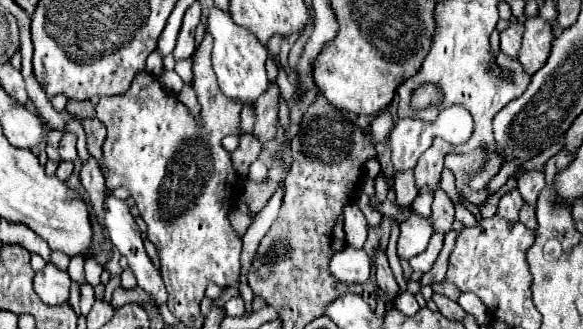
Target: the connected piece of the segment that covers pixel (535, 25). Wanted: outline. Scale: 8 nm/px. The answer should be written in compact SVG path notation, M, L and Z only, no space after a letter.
M540 16L528 18L524 22L524 36L522 36L522 48L518 54L518 60L524 64L524 70L532 76L542 68L550 54L554 34L550 22L542 20Z

